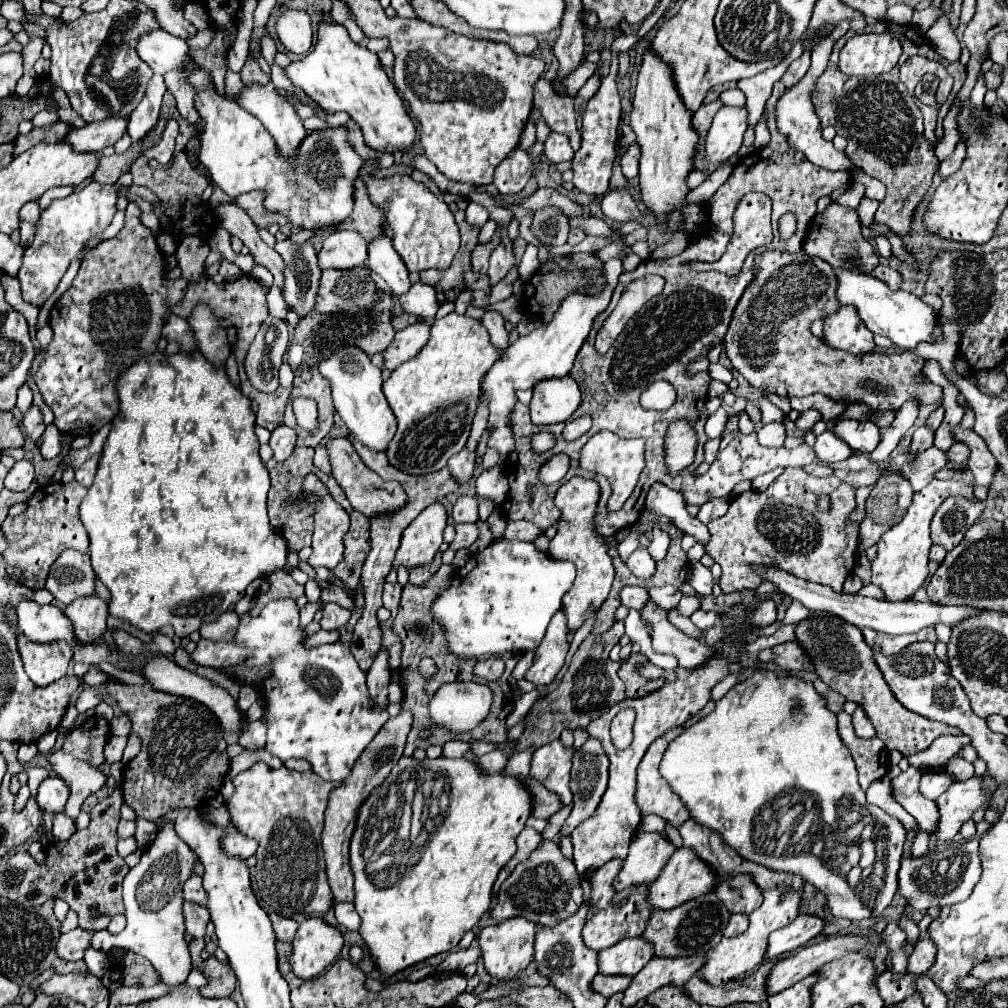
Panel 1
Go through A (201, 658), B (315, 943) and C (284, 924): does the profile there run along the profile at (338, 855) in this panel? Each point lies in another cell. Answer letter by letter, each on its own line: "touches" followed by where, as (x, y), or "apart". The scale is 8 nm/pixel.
A: touches (364, 749)
B: apart
C: apart

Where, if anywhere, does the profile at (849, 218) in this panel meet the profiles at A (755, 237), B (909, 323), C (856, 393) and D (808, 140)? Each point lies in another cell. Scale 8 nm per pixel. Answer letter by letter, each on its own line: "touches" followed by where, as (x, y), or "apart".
A: apart
B: touches (853, 265)
C: touches (820, 258)
D: apart

